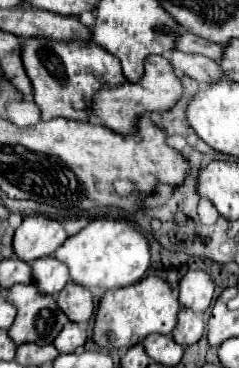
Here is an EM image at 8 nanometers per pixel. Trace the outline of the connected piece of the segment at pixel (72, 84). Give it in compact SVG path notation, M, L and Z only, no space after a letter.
M24 39L22 59L30 81L34 83L34 101L42 111L42 119L56 117L88 121L92 117L92 97L102 87L118 87L126 83L120 63L114 55L102 51L98 45L88 47L78 43L60 43L48 39Z

